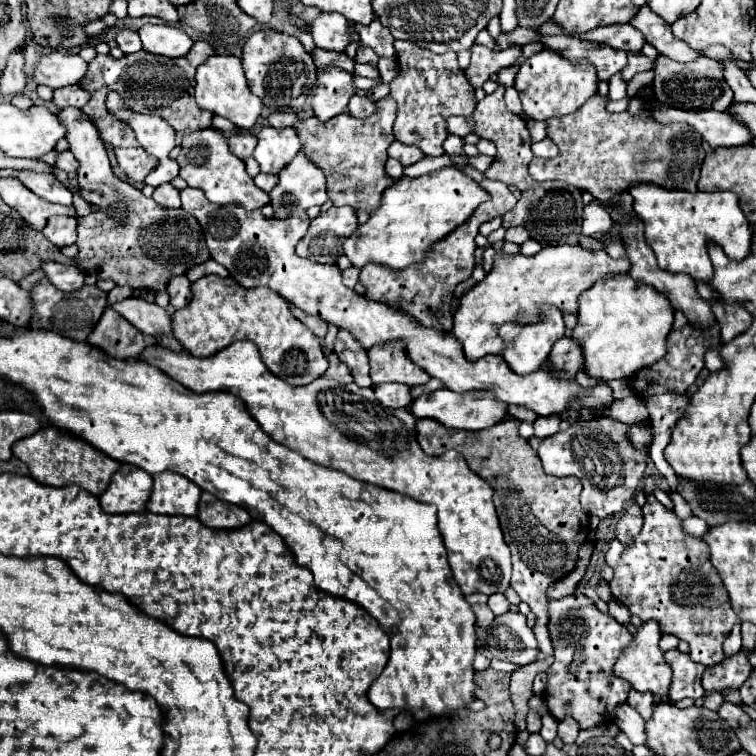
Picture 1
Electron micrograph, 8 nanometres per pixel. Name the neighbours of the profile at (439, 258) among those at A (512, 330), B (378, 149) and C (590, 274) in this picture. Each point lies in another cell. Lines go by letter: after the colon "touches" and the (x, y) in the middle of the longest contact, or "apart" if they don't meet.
A: apart
B: apart
C: touches (453, 322)

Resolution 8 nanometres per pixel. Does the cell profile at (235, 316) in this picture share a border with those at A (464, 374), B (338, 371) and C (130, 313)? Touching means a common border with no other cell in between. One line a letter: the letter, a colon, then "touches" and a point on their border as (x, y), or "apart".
A: touches (259, 286)
B: touches (327, 364)
C: touches (170, 323)

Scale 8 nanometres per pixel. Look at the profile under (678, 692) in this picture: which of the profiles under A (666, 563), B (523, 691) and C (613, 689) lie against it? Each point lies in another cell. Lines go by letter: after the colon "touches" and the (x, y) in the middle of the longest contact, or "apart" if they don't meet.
A: touches (695, 661)
B: apart
C: apart

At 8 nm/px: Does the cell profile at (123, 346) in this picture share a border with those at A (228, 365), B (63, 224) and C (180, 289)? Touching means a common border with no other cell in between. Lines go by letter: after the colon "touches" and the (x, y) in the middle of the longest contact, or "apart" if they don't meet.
A: touches (146, 348)
B: apart
C: apart

